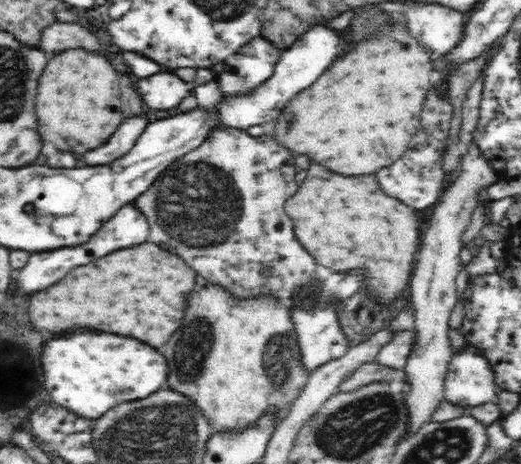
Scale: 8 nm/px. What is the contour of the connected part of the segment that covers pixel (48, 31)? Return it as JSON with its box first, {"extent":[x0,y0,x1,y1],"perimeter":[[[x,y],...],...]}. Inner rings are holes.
{"extent":[34,20,102,53],"perimeter":[[[54,20],[39,31],[39,38],[34,47],[46,53],[57,52],[62,48],[84,46],[90,50],[102,50],[96,36],[84,26],[72,21]]]}

